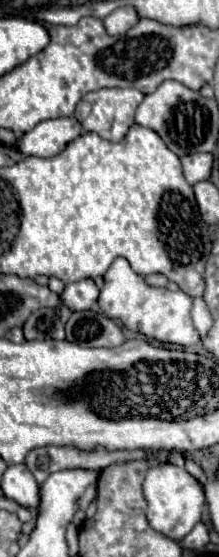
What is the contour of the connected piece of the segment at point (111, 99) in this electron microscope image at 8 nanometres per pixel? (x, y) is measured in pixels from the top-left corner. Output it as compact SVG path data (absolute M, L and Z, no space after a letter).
M97 89L97 91L91 91L87 93L79 105L77 105L77 119L81 119L81 125L83 125L83 131L95 131L99 133L103 139L107 141L121 141L129 127L133 125L133 117L135 117L135 109L137 105L143 101L143 93L139 89Z

